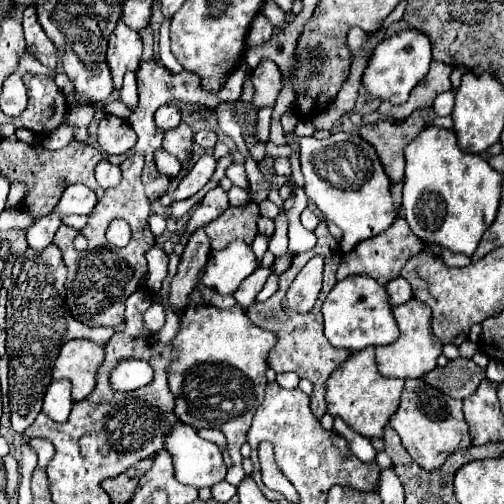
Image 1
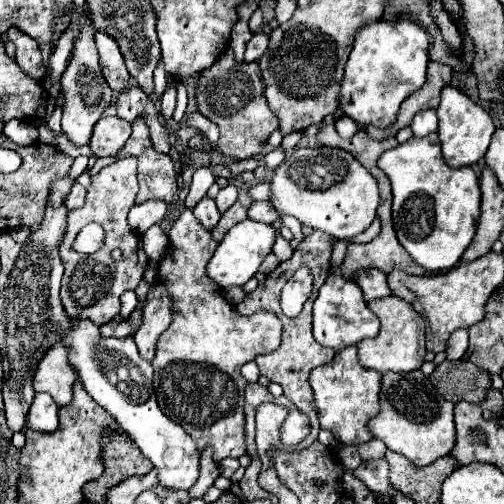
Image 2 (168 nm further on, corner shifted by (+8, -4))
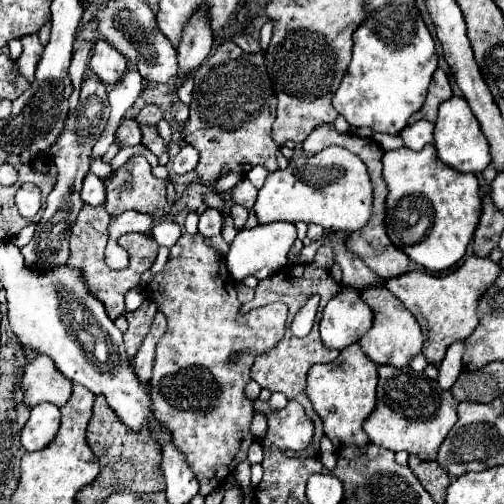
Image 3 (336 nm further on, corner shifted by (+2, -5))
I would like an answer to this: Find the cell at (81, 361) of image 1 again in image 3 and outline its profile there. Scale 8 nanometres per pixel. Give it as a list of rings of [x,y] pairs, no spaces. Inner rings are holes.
[[[36,355],[20,377],[20,389],[24,393],[24,405],[34,407],[38,403],[54,403],[64,407],[72,395],[72,383],[58,373],[54,361],[46,355]]]

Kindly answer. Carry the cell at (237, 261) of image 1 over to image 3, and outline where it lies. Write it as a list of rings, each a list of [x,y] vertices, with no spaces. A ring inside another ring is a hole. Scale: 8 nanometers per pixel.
[[[266,223],[256,225],[254,229],[242,229],[236,239],[230,243],[230,253],[226,257],[228,271],[234,279],[244,279],[248,275],[258,277],[258,281],[274,275],[278,269],[282,269],[288,259],[288,251],[292,243],[296,241],[296,225],[294,223]]]

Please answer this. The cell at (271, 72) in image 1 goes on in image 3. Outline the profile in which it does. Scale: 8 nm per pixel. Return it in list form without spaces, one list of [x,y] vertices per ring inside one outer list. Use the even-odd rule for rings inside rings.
[[[226,39],[218,49],[194,71],[194,93],[190,103],[190,117],[184,123],[186,143],[192,145],[200,153],[200,163],[196,167],[198,177],[208,183],[222,177],[222,169],[228,173],[240,173],[242,177],[256,165],[274,171],[276,165],[276,149],[278,145],[272,141],[272,123],[276,117],[276,95],[266,71],[266,61],[262,53],[244,53],[234,41]]]

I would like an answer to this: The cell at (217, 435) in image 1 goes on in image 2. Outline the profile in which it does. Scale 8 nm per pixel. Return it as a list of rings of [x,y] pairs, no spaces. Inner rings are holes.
[[[204,450],[202,452],[202,470],[200,470],[200,478],[196,482],[196,486],[192,486],[188,492],[190,492],[190,498],[200,498],[206,494],[206,490],[214,484],[214,480],[218,478],[218,464],[212,460],[212,450]]]

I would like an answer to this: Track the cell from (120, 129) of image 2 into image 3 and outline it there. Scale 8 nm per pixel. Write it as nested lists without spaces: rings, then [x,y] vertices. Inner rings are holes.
[[[126,117],[116,131],[116,141],[120,141],[122,147],[128,147],[128,145],[138,145],[140,139],[142,135],[140,135],[138,123],[132,117]]]

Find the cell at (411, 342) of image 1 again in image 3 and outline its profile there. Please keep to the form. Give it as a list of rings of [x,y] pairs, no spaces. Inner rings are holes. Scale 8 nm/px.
[[[370,287],[360,291],[360,299],[372,309],[374,323],[366,331],[366,335],[358,341],[362,351],[376,363],[376,365],[394,365],[404,367],[410,363],[410,359],[422,351],[424,335],[420,331],[418,321],[414,315],[386,289],[386,287]]]

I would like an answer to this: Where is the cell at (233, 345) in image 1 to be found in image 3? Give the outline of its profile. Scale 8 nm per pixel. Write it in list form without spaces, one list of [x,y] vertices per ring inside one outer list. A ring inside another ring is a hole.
[[[182,233],[178,243],[170,249],[170,257],[160,273],[156,273],[144,291],[168,319],[168,331],[156,345],[154,369],[150,379],[150,395],[154,417],[164,423],[172,435],[174,445],[186,455],[186,463],[194,469],[200,483],[200,495],[206,497],[218,489],[238,463],[246,459],[248,447],[254,441],[250,421],[254,407],[244,397],[244,385],[250,381],[250,367],[258,353],[272,349],[286,329],[286,305],[270,303],[240,315],[240,301],[236,299],[234,279],[230,277],[224,257],[204,243],[204,237]]]

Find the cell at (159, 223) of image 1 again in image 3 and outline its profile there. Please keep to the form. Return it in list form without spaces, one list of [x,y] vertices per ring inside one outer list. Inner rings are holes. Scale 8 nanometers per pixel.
[[[162,221],[162,223],[156,223],[152,227],[152,235],[158,241],[158,245],[164,245],[170,249],[176,245],[182,231],[180,231],[180,225],[176,221]]]

